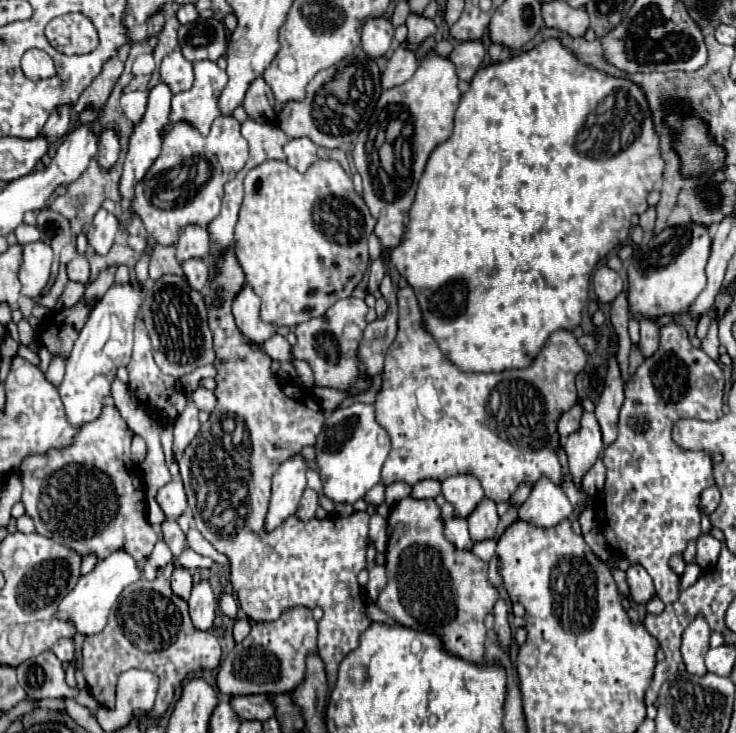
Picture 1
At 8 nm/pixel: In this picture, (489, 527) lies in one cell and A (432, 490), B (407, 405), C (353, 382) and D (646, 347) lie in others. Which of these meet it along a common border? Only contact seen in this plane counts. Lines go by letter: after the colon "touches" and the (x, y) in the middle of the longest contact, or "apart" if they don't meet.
A: apart
B: touches (491, 499)
C: apart
D: apart

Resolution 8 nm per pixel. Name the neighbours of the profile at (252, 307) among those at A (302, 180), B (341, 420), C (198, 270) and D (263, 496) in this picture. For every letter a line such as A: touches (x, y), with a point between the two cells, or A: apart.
A: touches (260, 305)
B: apart
C: apart
D: touches (235, 320)

